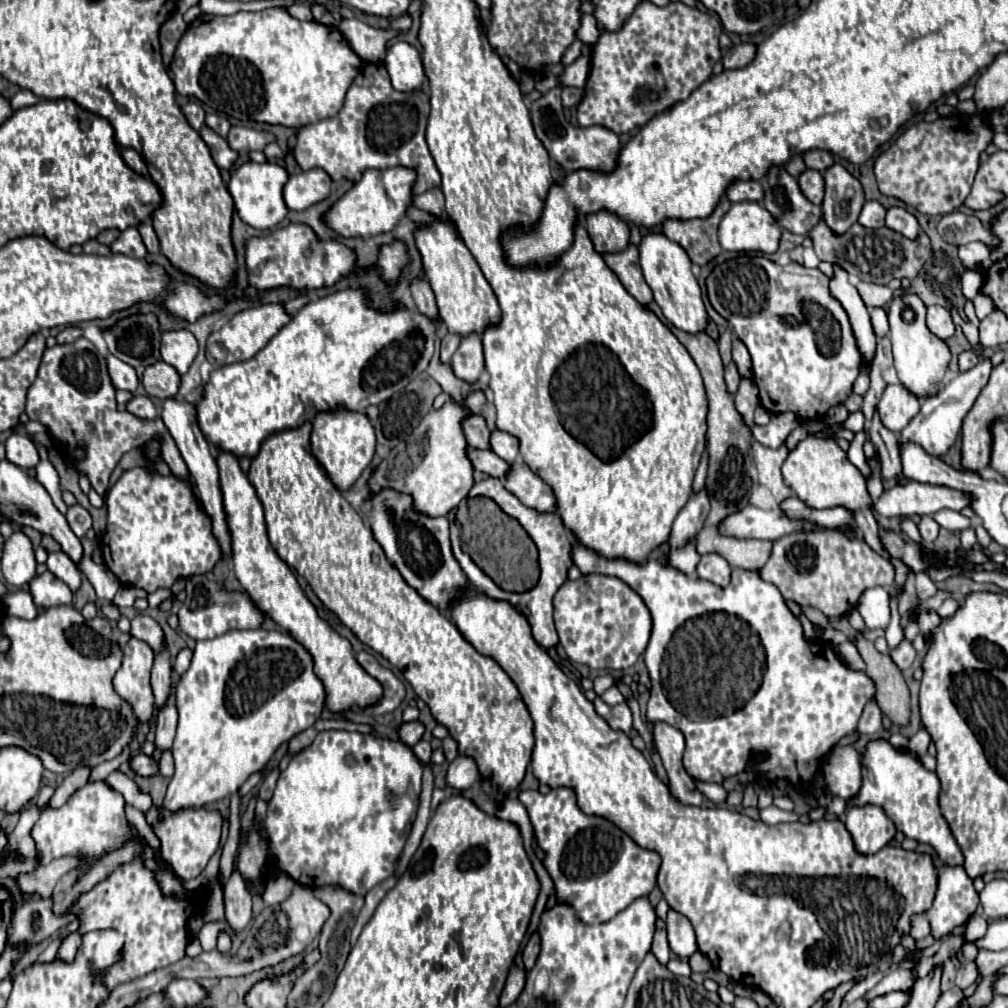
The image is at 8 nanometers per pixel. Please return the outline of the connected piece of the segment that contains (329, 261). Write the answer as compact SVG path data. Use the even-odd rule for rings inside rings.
M288 225L276 229L268 237L254 237L246 243L246 265L250 287L246 289L248 297L256 297L260 291L274 289L280 285L290 285L294 289L318 289L324 285L334 285L340 277L352 271L356 261L354 251L346 249L338 241L318 241L314 231L308 225Z

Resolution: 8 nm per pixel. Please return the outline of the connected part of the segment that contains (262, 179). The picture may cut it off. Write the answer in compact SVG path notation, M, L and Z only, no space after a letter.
M248 161L238 171L234 171L228 191L236 203L236 211L242 217L242 221L254 229L276 227L288 213L288 207L282 197L282 189L286 181L288 181L288 171L272 161L264 161L264 163Z

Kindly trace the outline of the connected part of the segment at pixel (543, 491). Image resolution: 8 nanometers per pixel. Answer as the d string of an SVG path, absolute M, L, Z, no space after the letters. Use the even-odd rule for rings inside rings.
M516 461L512 463L510 473L504 479L504 485L508 491L512 491L524 505L532 509L540 509L540 513L550 513L556 511L556 497L540 477L536 477L526 463Z

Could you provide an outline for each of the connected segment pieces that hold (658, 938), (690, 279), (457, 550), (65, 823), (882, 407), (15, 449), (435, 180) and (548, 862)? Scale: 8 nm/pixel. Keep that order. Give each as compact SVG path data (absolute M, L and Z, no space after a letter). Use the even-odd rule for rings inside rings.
M658 919L656 923L656 935L654 935L654 943L652 943L652 953L654 957L666 965L670 959L670 947L668 947L668 939L666 939L666 923Z
M646 233L642 241L638 243L640 251L640 267L644 273L644 279L648 287L654 293L654 301L660 305L664 317L678 329L688 331L688 333L698 333L704 331L706 327L706 309L702 301L702 291L700 285L696 283L696 277L692 275L692 261L684 253L680 245L664 237L664 233Z
M450 519L450 541L452 552L459 562L467 578L471 580L476 587L487 590L487 575L472 561L471 557L464 553L460 546L458 529L453 519Z
M104 781L86 783L60 809L48 807L34 823L30 835L36 843L38 865L48 865L48 861L60 857L76 857L80 867L78 877L84 869L88 869L88 865L92 865L92 861L96 861L96 857L104 857L104 853L108 853L108 849L116 849L120 841L128 841L128 837L142 837L126 819L124 797Z
M900 383L888 385L878 401L880 419L894 433L900 433L900 429L904 429L908 421L912 421L918 409L918 397L914 393L908 393L908 389L904 389L904 385Z
M16 433L16 435L8 437L6 459L22 469L30 469L30 467L36 467L40 463L40 455L38 455L36 445L24 433Z
M366 63L354 77L342 111L336 117L302 127L292 153L304 171L322 167L334 181L342 177L358 181L366 169L408 167L416 173L412 193L420 195L440 187L440 171L424 137L428 113L430 97L424 91L396 91L382 63Z
M528 789L520 791L520 801L526 805L530 821L536 831L536 839L540 849L546 853L544 865L548 873L554 879L556 895L560 901L570 903L576 911L576 915L584 923L602 923L612 919L616 913L626 909L636 897L644 897L652 891L656 885L656 873L660 865L660 857L654 851L646 851L638 847L622 829L618 829L614 823L602 819L602 817L590 817L584 815L576 805L576 795L572 789L552 789L548 795L542 795L540 791Z

